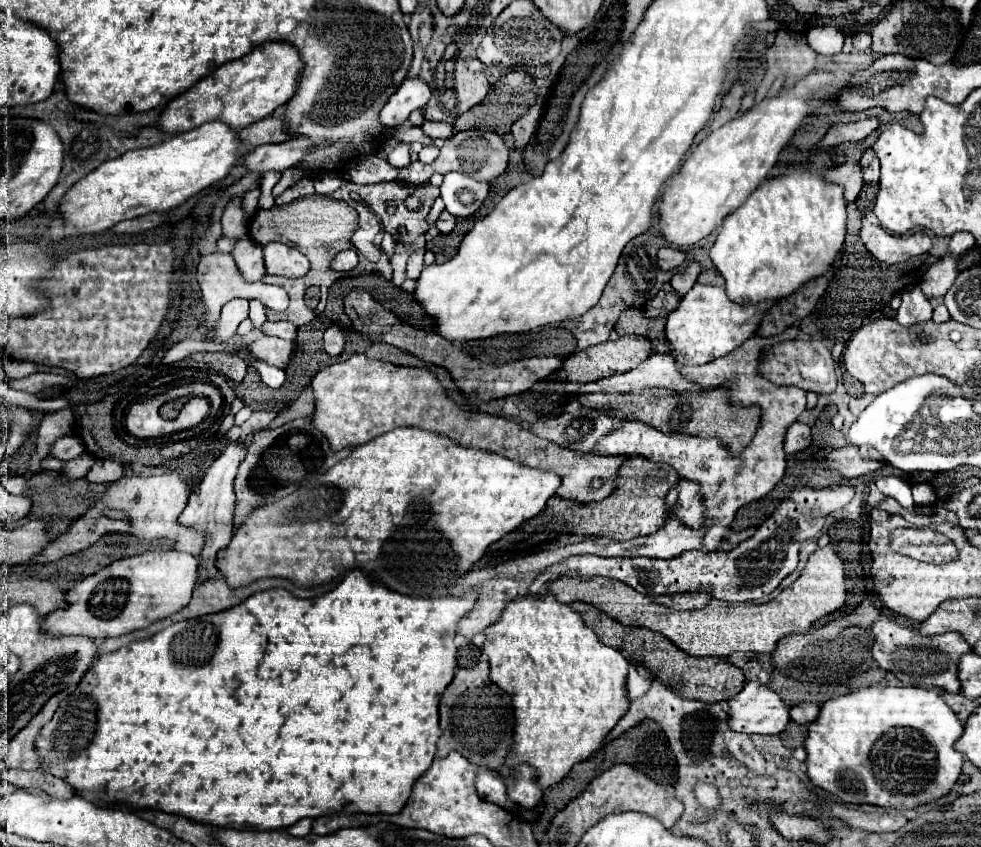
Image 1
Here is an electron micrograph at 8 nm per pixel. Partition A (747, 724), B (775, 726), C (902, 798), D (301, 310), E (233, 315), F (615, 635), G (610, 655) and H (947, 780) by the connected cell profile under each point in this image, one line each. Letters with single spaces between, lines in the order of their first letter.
A B
C H
D
E
F
G

